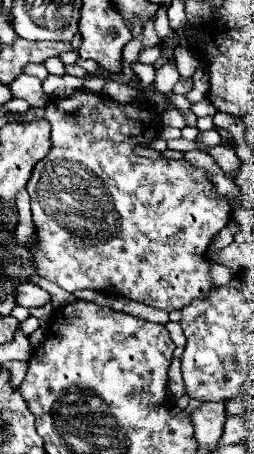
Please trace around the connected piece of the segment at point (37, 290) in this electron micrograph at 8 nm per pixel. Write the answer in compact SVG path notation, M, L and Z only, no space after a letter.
M18 284L18 292L16 292L16 300L20 306L26 306L26 308L36 308L36 306L46 306L52 302L52 296L42 290L40 286L36 284Z

